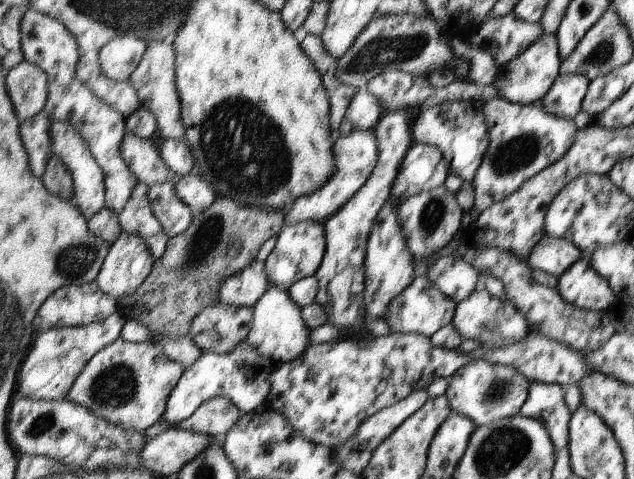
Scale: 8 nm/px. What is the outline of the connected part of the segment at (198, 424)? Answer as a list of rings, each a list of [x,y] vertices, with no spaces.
[[[216,396],[200,405],[179,427],[198,431],[200,434],[210,434],[218,440],[223,440],[241,416],[239,407],[230,398]]]

